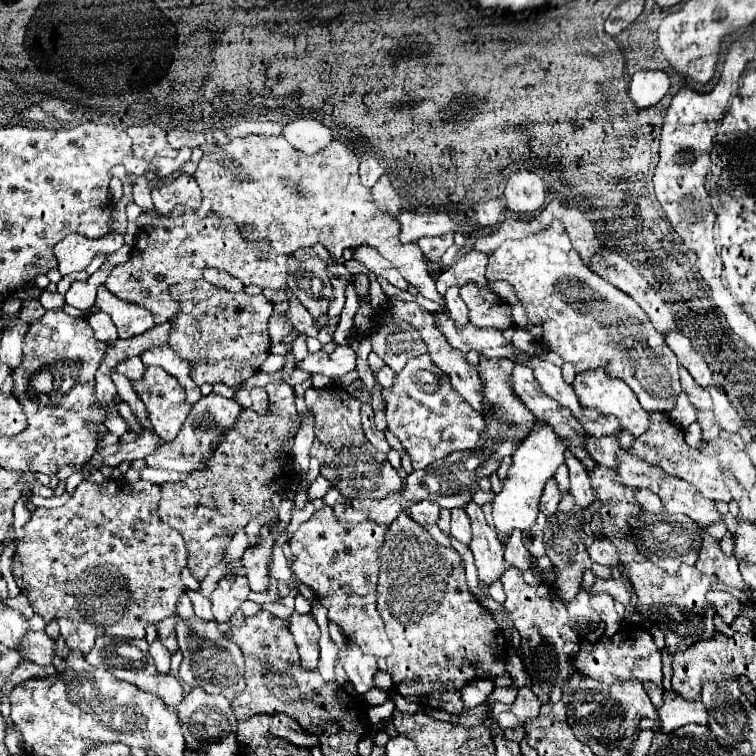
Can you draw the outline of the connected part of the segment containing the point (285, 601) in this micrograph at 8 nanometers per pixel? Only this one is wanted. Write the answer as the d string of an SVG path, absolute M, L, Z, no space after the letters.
M280 597L280 601L274 601L274 603L264 603L264 609L270 611L272 615L288 621L290 613L294 611L294 597Z

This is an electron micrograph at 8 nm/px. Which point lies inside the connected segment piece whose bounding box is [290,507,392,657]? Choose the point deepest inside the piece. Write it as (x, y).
(339, 561)

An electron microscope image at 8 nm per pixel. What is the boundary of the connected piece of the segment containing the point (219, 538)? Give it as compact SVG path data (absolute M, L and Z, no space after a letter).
M268 383L268 417L242 409L236 419L236 429L220 441L216 453L208 457L208 469L190 473L186 481L160 485L160 517L176 529L188 549L188 567L198 581L206 571L222 559L222 551L240 525L258 517L264 507L270 507L270 521L278 517L272 509L272 495L286 491L292 481L292 465L284 455L278 457L280 443L290 431L300 427L300 417L294 407L294 391L286 383Z

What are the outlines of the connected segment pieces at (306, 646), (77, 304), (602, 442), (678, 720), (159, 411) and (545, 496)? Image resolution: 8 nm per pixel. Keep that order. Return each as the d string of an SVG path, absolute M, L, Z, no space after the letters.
M292 613L290 633L294 635L294 641L298 645L300 665L304 669L316 669L318 667L318 639L320 639L320 627L316 619L310 613L308 615Z
M102 265L86 281L75 281L65 294L65 302L77 309L92 309L94 301L96 301L98 285L102 285L106 281L108 273L110 273L110 267Z
M590 437L586 441L586 447L588 447L588 453L596 457L598 465L606 465L612 469L616 469L616 457L620 457L620 453L628 453L628 449L620 447L620 443L614 437L602 437L602 439Z
M674 691L664 693L664 705L656 711L658 711L660 729L664 729L664 733L670 733L688 723L698 723L698 725L708 723L706 707L700 701L686 701Z
M146 367L144 381L132 381L132 387L144 401L154 431L164 441L172 441L190 413L190 405L184 401L184 389L160 367Z
M552 477L552 479L546 483L546 487L544 487L544 493L542 493L542 499L540 499L540 511L542 511L546 517L550 517L550 515L556 511L560 499L562 499L562 493L560 493L560 489L558 489L556 479Z

